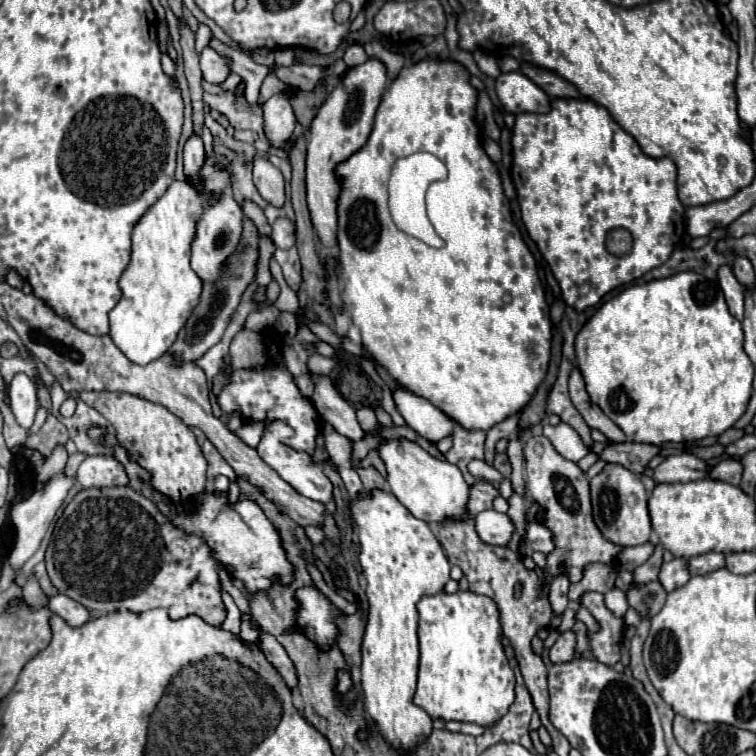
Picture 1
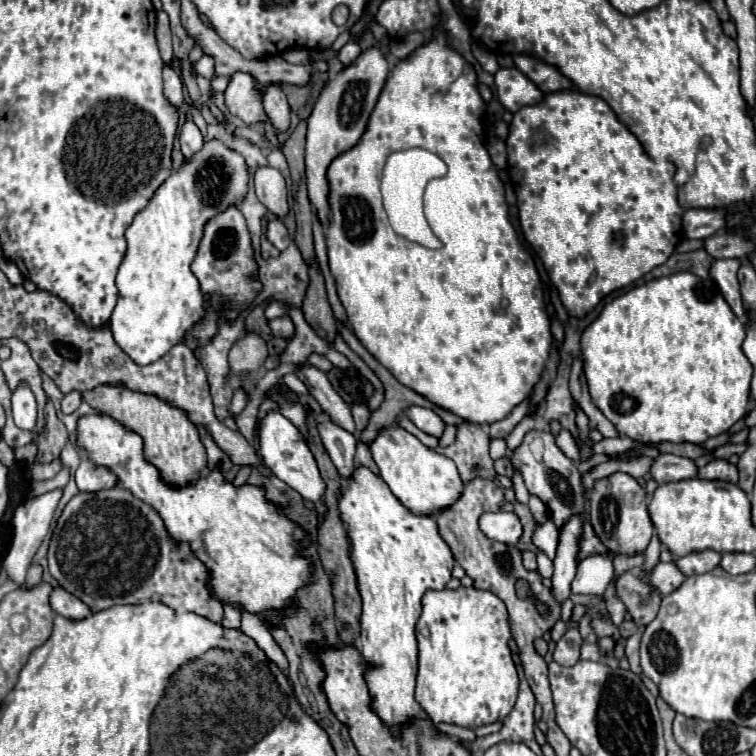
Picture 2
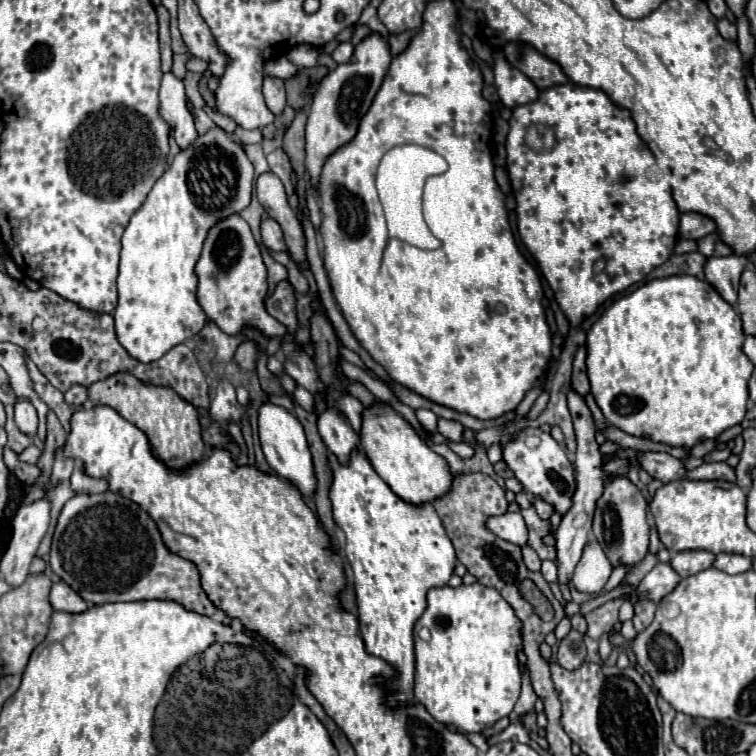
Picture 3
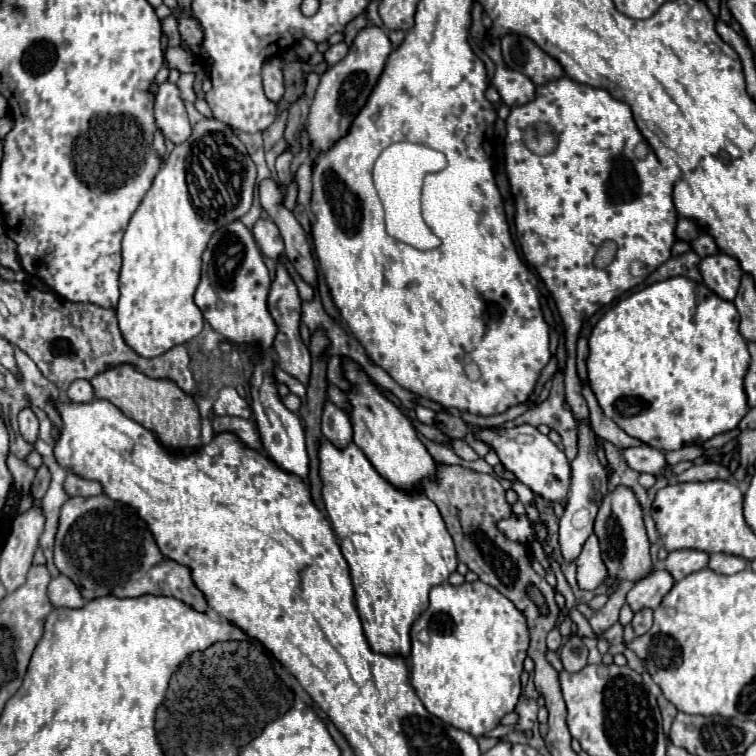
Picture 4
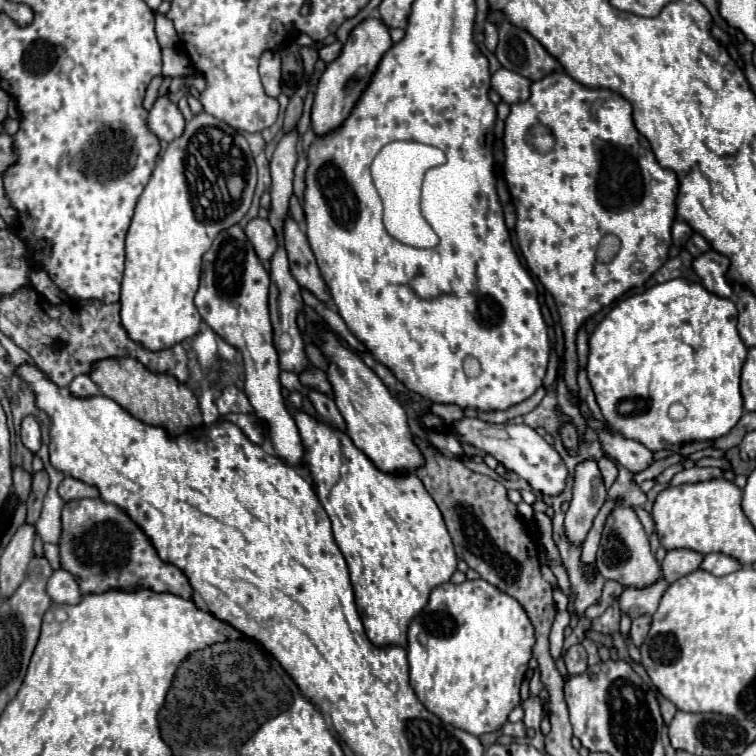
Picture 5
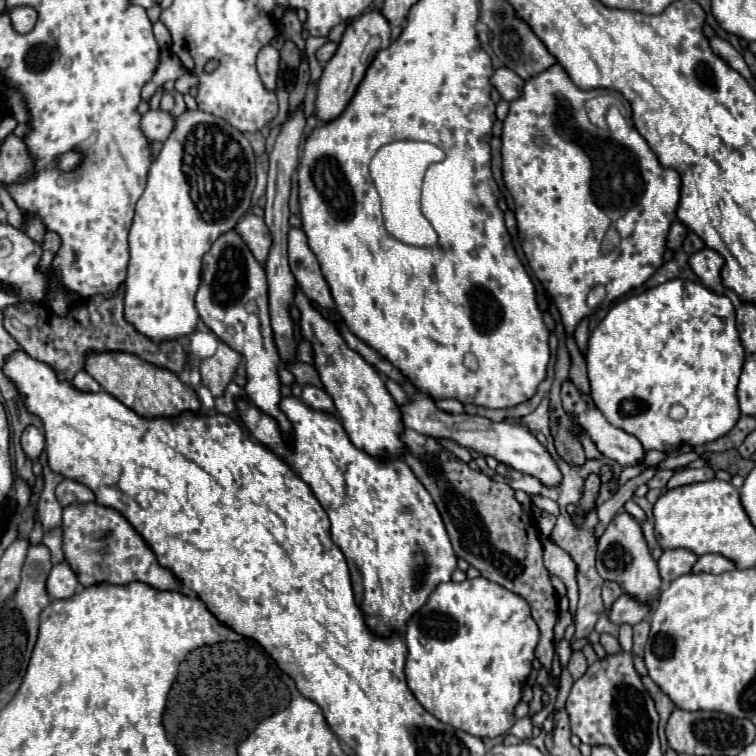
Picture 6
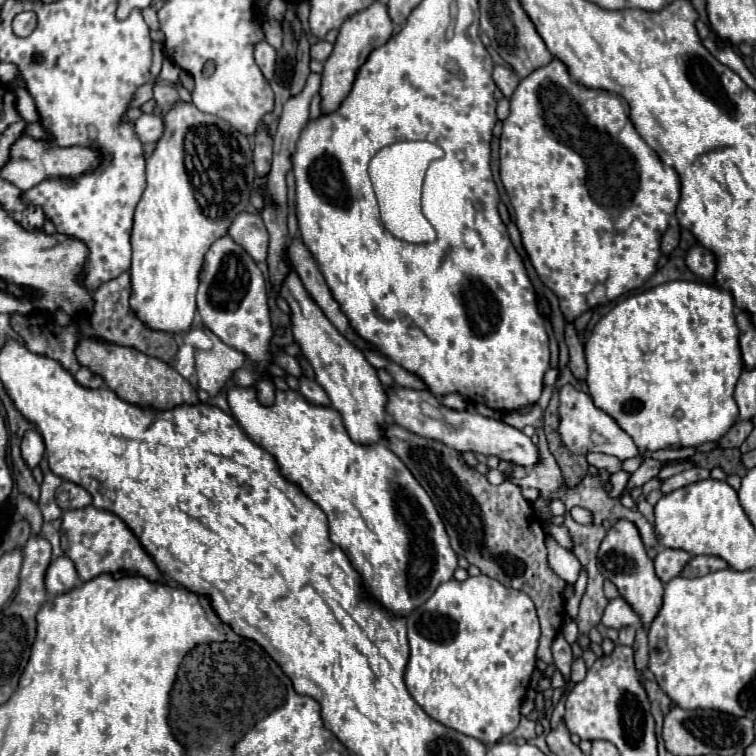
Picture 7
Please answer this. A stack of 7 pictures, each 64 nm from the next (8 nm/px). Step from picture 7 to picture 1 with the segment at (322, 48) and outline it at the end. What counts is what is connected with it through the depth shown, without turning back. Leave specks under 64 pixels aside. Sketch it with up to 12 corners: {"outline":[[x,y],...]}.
{"outline":[[362,46],[346,48],[344,62],[350,68],[368,60]]}

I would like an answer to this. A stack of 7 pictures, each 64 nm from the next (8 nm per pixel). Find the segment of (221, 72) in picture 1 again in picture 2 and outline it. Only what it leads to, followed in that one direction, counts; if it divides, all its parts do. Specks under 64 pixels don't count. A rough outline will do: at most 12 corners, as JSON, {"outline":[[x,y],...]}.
{"outline":[[208,54],[196,62],[200,76],[212,80],[214,74],[214,58]]}

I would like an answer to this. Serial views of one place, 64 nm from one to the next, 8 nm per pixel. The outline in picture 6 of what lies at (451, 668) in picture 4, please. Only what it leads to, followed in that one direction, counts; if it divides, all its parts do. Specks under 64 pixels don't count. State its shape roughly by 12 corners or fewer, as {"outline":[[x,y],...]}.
{"outline":[[486,578],[406,626],[406,680],[478,738],[514,724],[540,630]]}

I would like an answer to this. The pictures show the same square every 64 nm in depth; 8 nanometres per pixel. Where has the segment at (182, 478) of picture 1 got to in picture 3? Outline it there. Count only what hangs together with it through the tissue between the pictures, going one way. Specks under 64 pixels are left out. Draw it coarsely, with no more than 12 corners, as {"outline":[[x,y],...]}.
{"outline":[[128,372],[88,388],[172,470],[206,456],[198,410]]}

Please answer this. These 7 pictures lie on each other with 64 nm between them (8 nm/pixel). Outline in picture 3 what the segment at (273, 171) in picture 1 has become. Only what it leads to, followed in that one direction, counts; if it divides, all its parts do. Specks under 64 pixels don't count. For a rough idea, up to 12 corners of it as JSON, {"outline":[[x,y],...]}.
{"outline":[[264,172],[256,198],[274,218],[296,262],[306,266],[304,230],[282,180]]}

